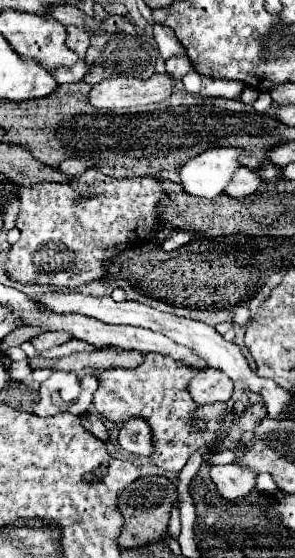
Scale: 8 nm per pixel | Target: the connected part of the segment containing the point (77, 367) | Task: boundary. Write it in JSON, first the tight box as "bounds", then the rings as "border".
{"bounds":[29,351,143,375],"border":[[[95,351],[95,353],[71,353],[59,359],[45,359],[35,355],[29,359],[33,369],[47,367],[51,371],[73,371],[73,373],[89,373],[99,375],[109,367],[137,367],[143,363],[141,353],[137,351]]]}

